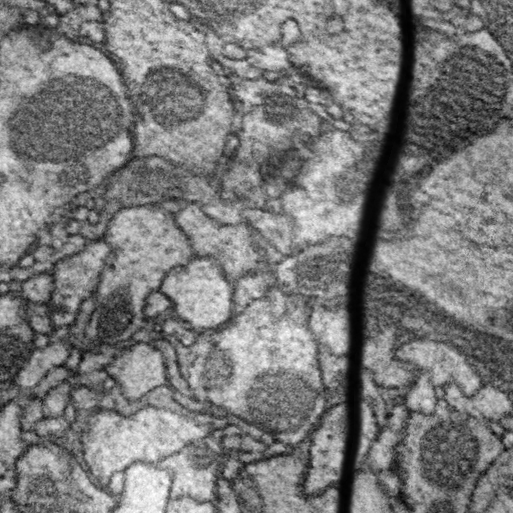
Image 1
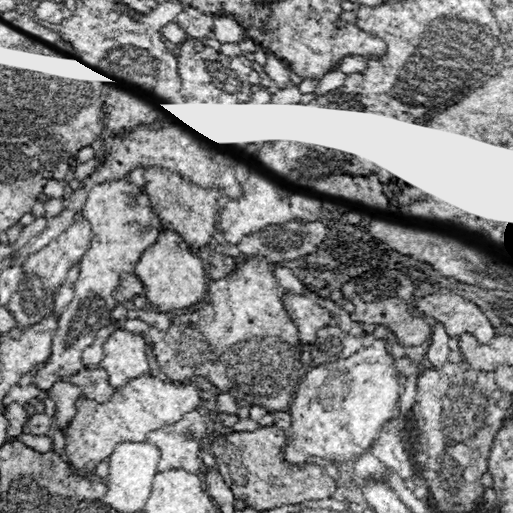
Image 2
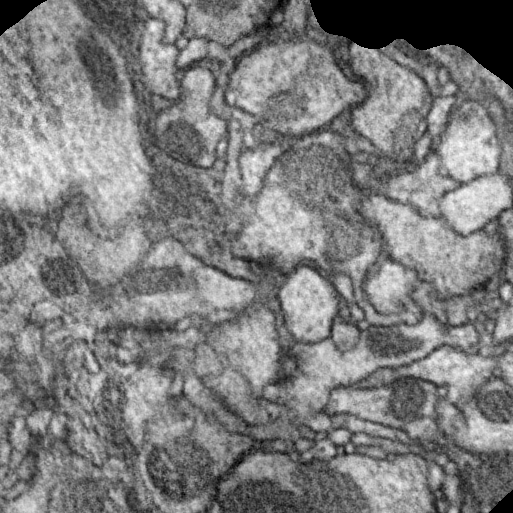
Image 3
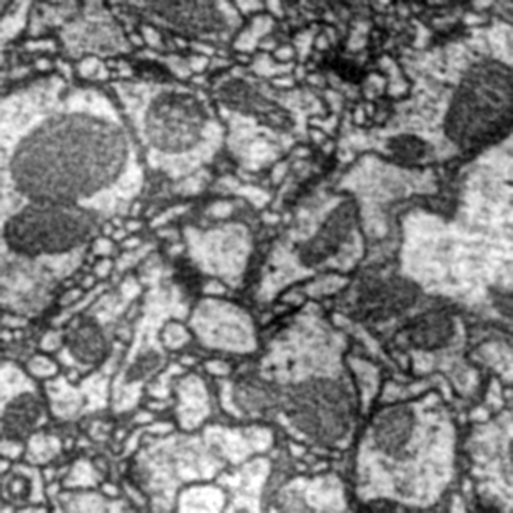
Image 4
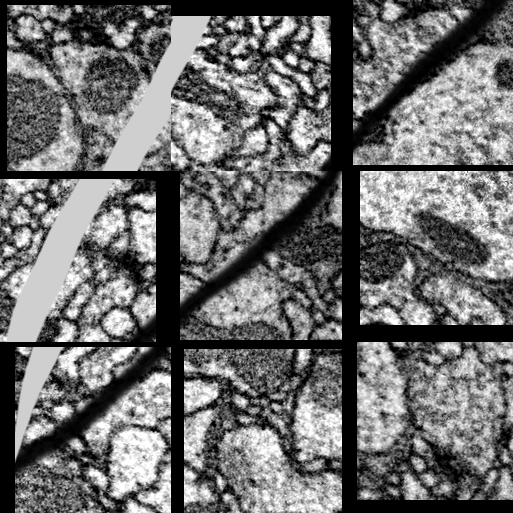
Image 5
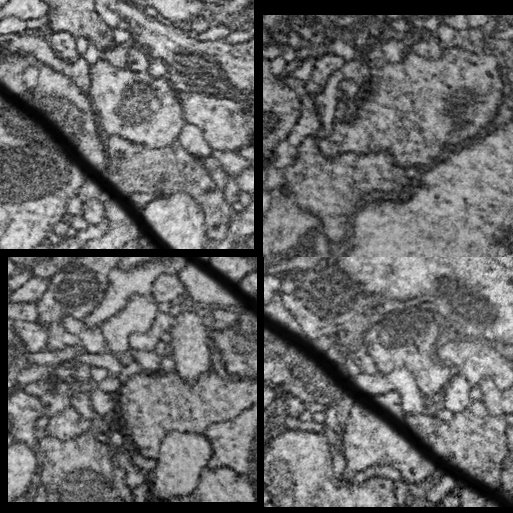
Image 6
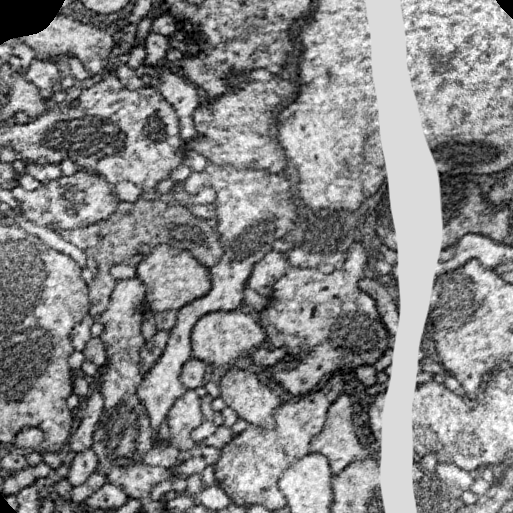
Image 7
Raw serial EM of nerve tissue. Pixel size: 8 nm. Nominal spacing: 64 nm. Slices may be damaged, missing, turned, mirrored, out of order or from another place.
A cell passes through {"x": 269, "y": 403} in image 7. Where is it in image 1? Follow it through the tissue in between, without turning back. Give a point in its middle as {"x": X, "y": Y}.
{"x": 142, "y": 368}

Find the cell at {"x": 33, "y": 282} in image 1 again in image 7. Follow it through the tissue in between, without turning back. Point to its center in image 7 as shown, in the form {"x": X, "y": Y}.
{"x": 84, "y": 466}

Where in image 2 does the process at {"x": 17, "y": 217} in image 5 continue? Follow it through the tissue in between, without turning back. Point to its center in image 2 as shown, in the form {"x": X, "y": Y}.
{"x": 52, "y": 188}

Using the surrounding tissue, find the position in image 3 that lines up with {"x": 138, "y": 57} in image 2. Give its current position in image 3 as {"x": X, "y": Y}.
{"x": 158, "y": 469}

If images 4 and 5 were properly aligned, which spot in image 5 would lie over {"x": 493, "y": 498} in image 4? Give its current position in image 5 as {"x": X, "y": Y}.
{"x": 448, "y": 448}

